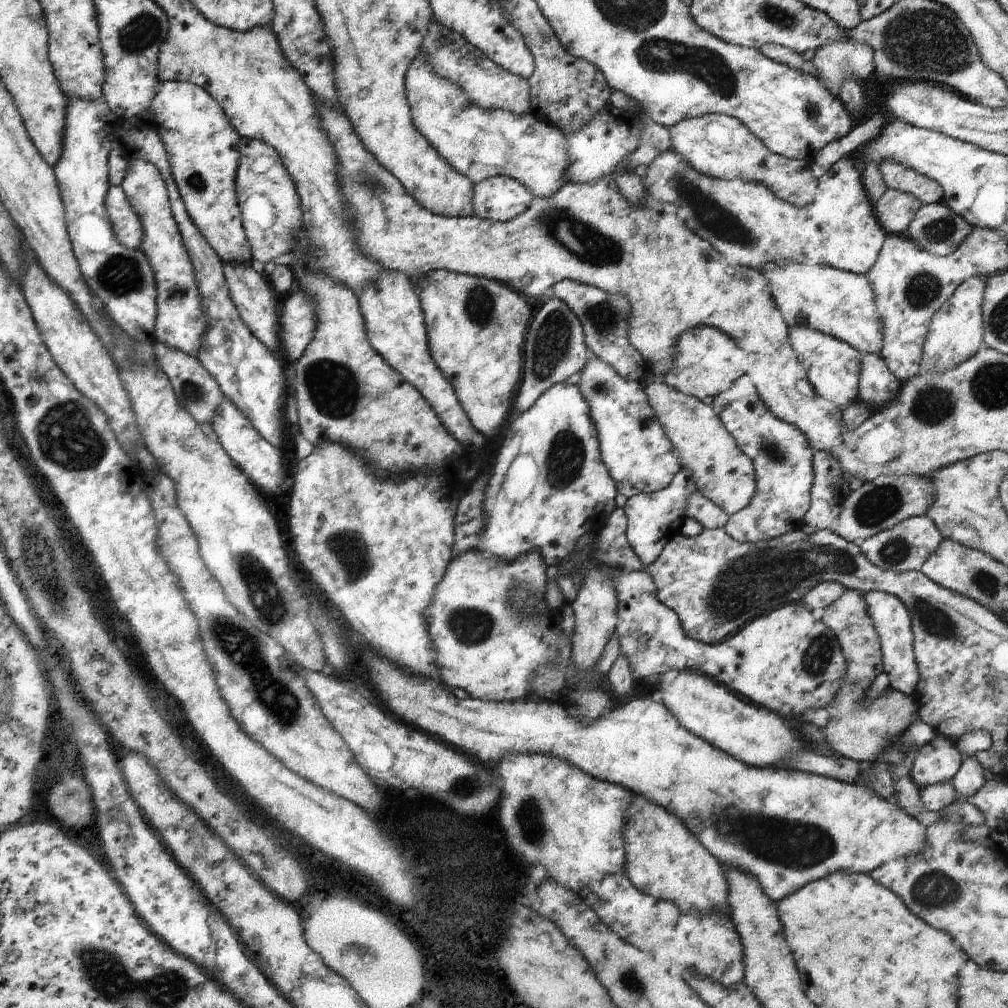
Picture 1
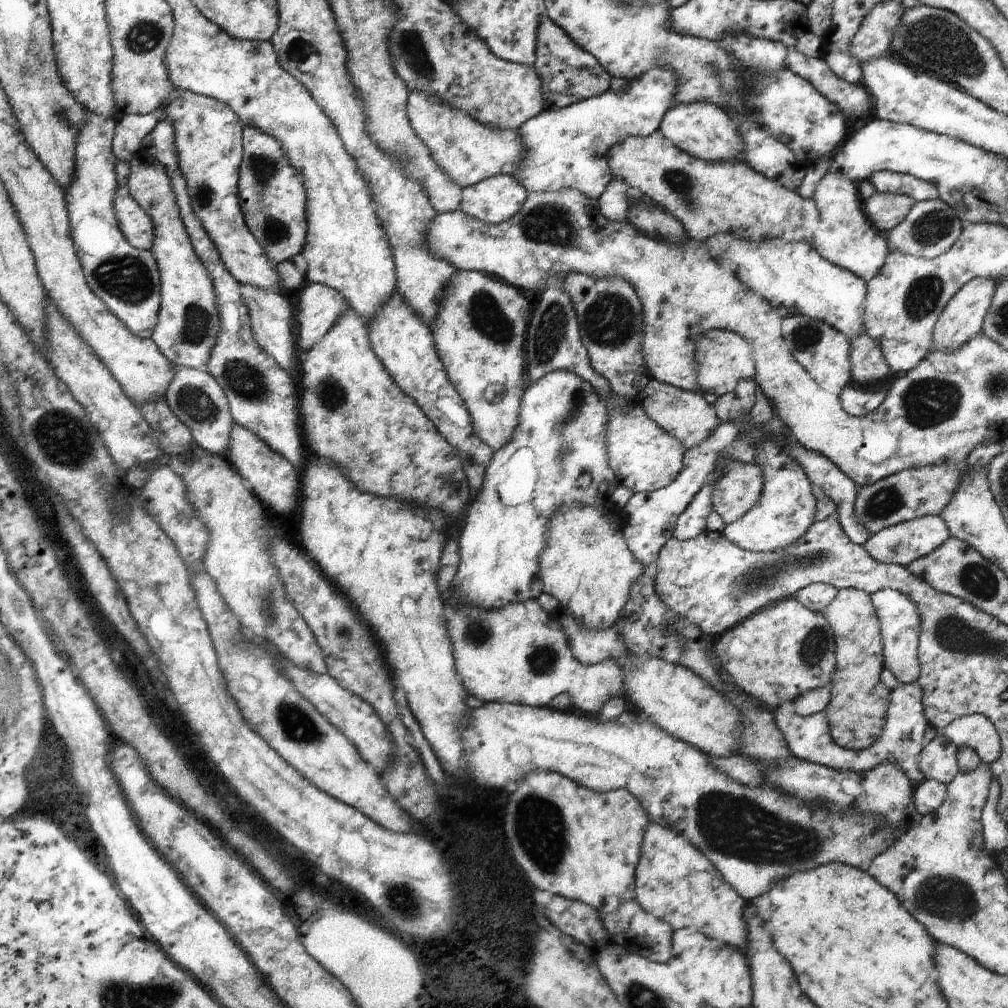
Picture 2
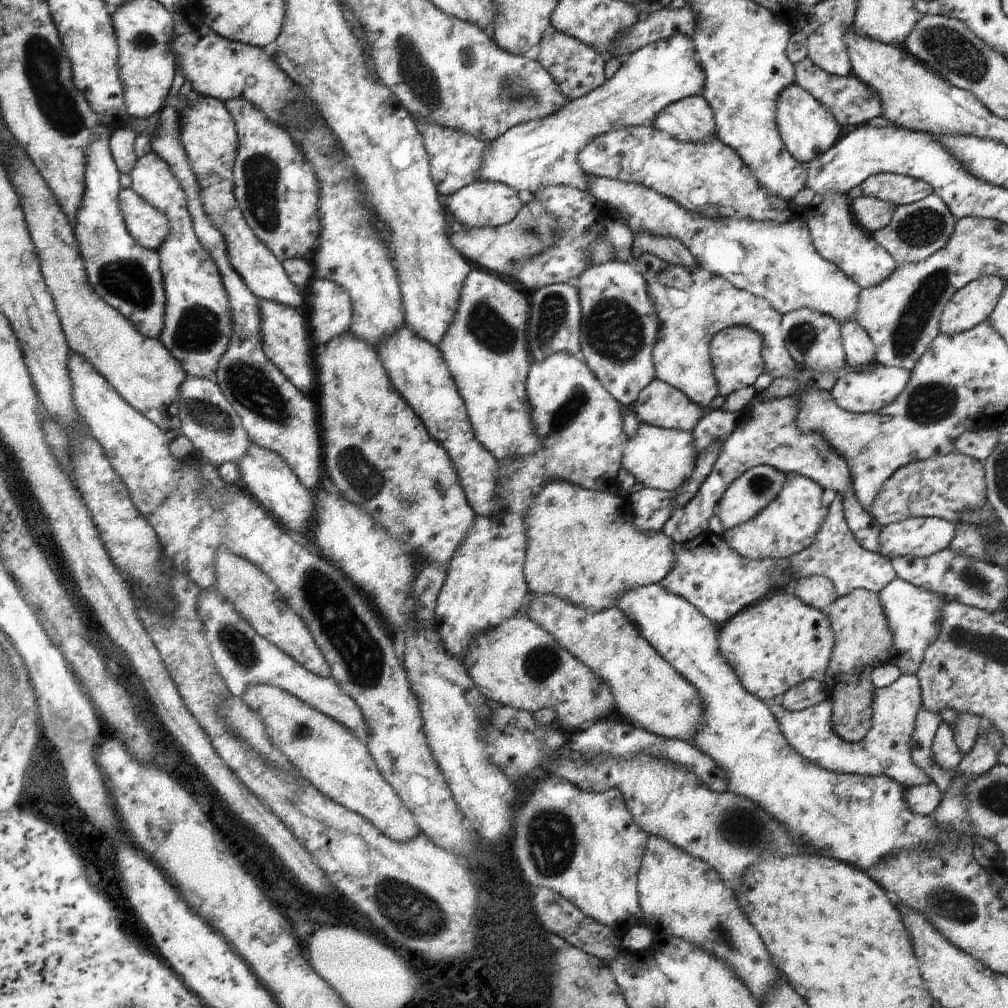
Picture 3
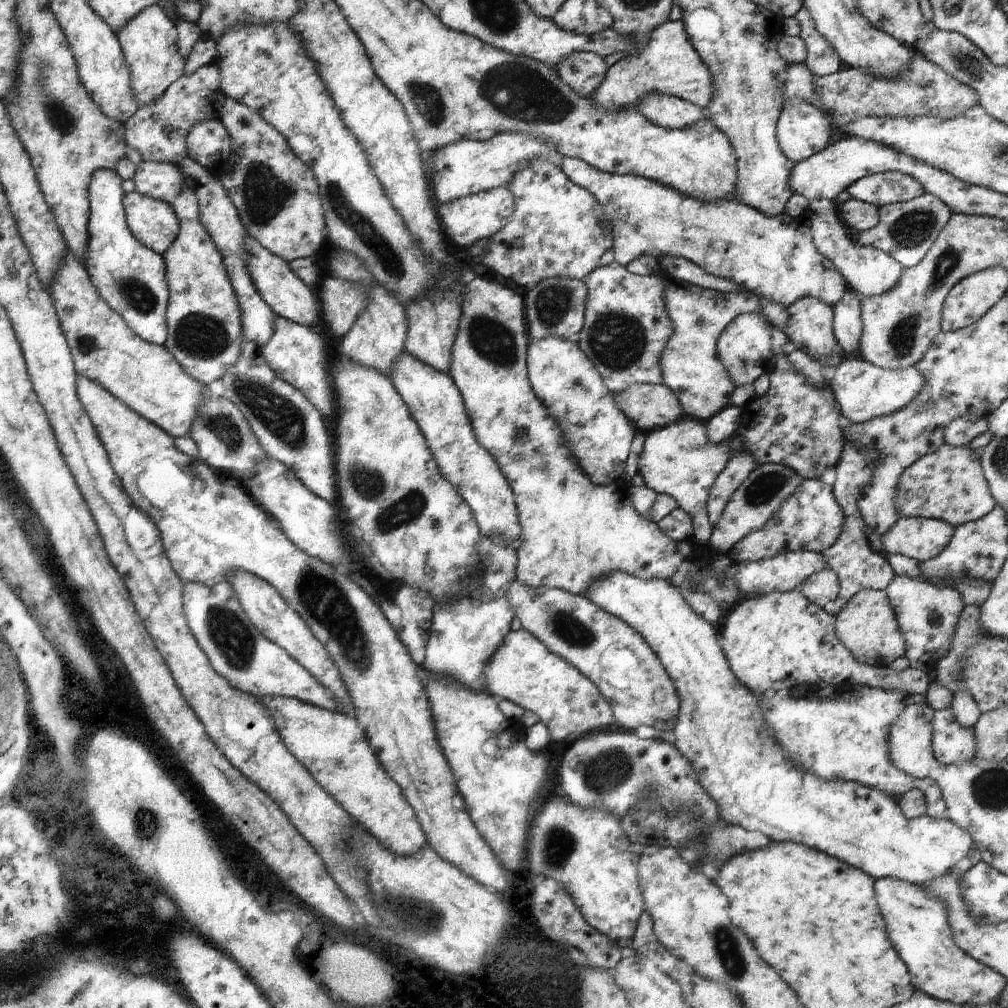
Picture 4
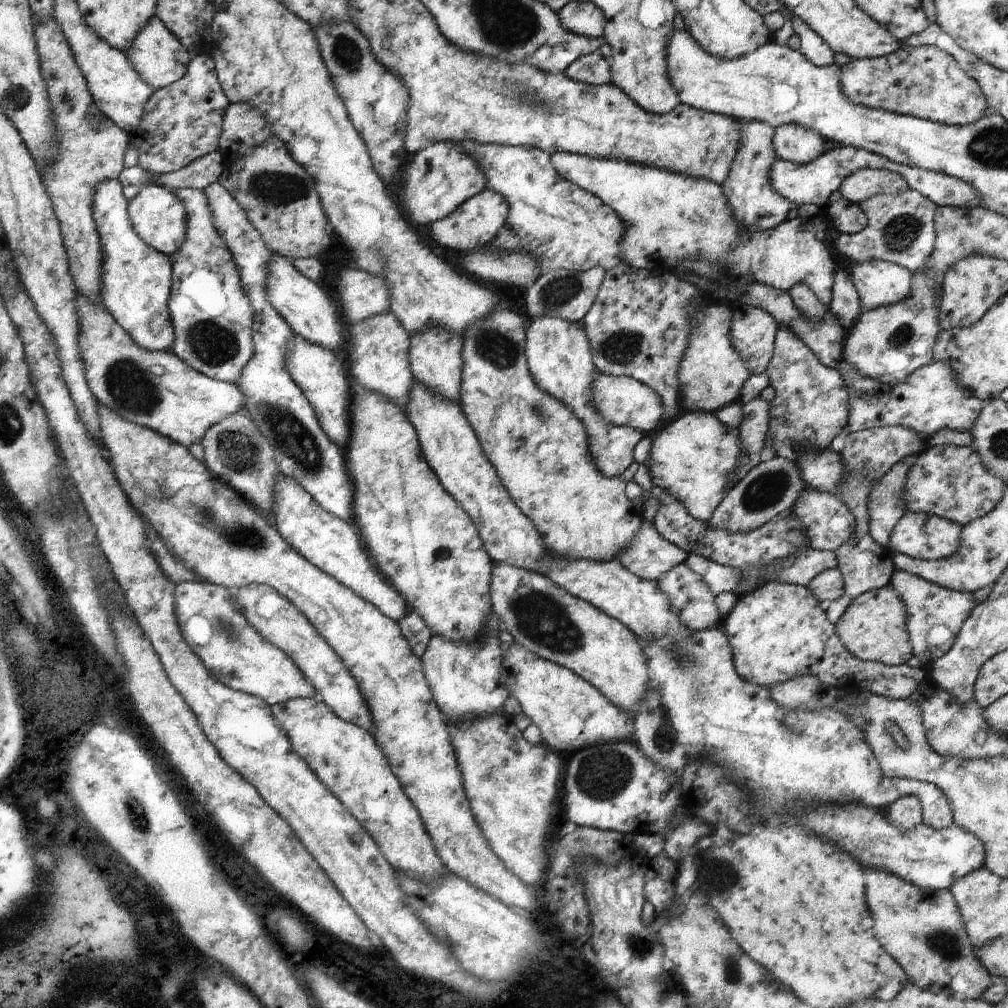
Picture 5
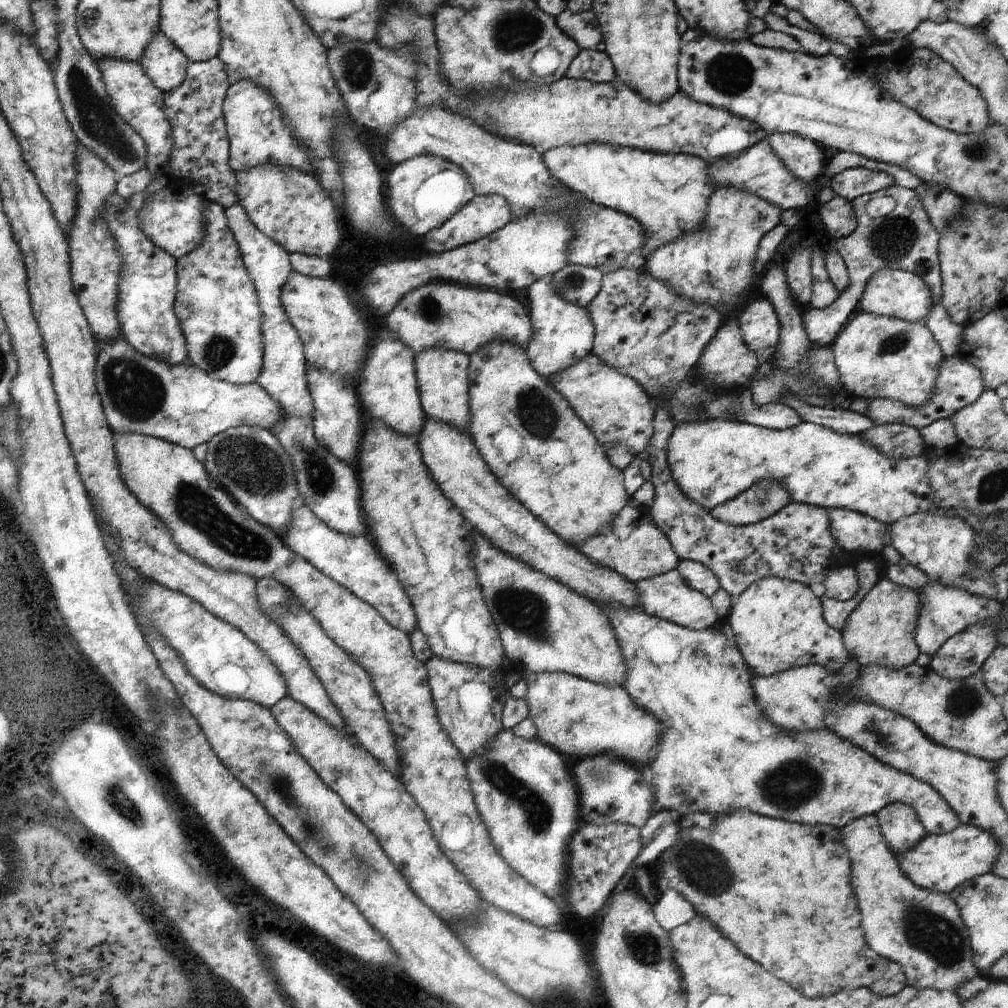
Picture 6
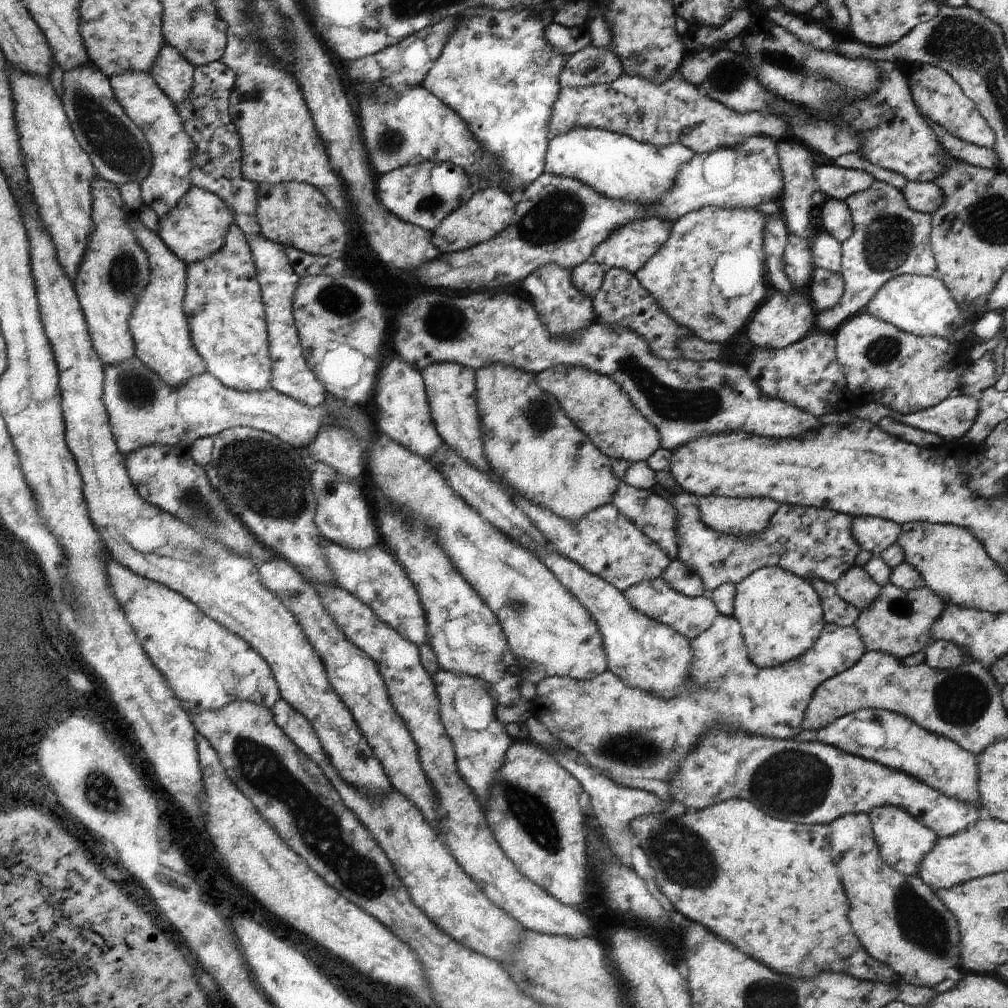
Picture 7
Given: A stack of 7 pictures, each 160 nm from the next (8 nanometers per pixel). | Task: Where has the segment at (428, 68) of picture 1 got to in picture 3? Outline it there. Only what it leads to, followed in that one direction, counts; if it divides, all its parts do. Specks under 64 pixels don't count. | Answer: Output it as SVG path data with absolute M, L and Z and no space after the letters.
M413 117L411 120L422 138L423 148L429 163L430 177L435 183L434 187L439 195L448 196L465 185L476 181L477 170L479 170L479 164L481 164L481 156L487 148L487 142L477 140L471 134L459 129L420 121L417 117Z

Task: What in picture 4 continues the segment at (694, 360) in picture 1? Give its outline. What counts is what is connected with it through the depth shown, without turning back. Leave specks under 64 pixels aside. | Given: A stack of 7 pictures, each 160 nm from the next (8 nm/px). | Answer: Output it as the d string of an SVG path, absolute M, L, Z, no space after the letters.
M753 312L739 314L719 334L715 349L734 387L751 384L761 374L769 374L774 362L774 355L771 351L770 323L763 316L753 314Z

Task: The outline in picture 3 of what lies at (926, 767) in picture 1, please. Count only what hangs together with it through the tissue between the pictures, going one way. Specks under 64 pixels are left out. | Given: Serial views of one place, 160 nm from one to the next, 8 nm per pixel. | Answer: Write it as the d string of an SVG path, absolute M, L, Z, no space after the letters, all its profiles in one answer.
M943 722L937 727L930 751L932 762L944 771L953 771L963 756L955 746L951 727Z

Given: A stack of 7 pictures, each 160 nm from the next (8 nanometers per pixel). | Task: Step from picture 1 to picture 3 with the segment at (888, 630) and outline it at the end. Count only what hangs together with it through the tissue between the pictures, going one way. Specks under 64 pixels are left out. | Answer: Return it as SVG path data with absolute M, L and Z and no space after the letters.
M895 577L878 592L878 599L891 633L891 648L886 656L886 663L898 668L901 675L914 675L921 664L924 648L938 633L940 606L948 598Z

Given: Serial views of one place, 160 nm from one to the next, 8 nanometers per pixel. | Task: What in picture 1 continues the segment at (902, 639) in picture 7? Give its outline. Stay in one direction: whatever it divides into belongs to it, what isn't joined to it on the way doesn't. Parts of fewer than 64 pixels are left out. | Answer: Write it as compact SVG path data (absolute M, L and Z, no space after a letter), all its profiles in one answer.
M845 589L829 606L809 612L835 635L846 662L846 677L836 694L834 704L829 706L832 716L821 730L824 740L828 748L837 755L857 761L873 762L876 754L891 743L890 740L896 734L903 733L910 725L916 714L916 704L911 696L907 698L904 694L887 687L870 706L857 707L873 678L883 671L880 642L867 614L862 595L855 589Z

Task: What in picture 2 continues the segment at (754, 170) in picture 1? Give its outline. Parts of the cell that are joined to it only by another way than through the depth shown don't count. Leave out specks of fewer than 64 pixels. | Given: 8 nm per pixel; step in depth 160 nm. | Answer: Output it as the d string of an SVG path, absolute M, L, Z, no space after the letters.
M708 102L678 104L668 108L658 123L658 132L679 150L699 160L744 162L744 144L731 116Z

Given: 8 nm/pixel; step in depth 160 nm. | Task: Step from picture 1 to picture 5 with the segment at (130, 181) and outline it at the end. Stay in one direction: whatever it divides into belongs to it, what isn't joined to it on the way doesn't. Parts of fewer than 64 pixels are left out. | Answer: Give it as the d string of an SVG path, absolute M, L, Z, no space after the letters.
M164 188L165 190L169 190L171 194L175 194L177 198L179 198L179 202L181 202L181 206L183 206L183 210L185 210L185 242L183 242L182 246L179 246L179 250L173 252L173 254L169 255L169 260L171 260L171 292L169 292L169 300L167 301L168 312L170 313L171 326L173 326L173 344L171 344L170 351L197 372L204 374L207 378L212 378L216 381L225 381L225 382L235 382L239 378L239 374L241 374L241 370L245 367L245 364L249 362L249 358L253 355L253 343L251 338L251 322L253 322L253 313L249 304L249 299L245 292L243 292L243 286L241 286L241 280L239 280L239 275L237 274L237 267L231 260L231 255L229 254L229 250L225 246L221 237L217 234L217 230L212 226L213 224L213 216L211 211L209 210L209 204L207 204L207 198L203 194L201 189L170 189Z

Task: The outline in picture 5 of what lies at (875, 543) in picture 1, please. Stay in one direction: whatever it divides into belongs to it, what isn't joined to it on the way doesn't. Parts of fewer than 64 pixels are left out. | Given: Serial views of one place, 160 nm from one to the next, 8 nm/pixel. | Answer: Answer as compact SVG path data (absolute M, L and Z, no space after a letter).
M905 510L903 516L897 520L896 527L891 530L891 536L887 540L887 550L889 552L899 552L899 554L919 560L947 558L947 556L955 554L955 550L959 546L961 528L959 524L936 515Z

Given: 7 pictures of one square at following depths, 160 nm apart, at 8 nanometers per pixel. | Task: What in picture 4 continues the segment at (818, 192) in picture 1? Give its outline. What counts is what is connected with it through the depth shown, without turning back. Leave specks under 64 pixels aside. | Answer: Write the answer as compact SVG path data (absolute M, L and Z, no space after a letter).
M821 199L811 200L805 210L810 228L810 239L815 249L841 274L843 281L855 293L863 296L879 296L887 290L891 290L899 281L902 267L875 248L871 246L859 246L851 238L847 238L844 224L837 216L837 204L834 201Z

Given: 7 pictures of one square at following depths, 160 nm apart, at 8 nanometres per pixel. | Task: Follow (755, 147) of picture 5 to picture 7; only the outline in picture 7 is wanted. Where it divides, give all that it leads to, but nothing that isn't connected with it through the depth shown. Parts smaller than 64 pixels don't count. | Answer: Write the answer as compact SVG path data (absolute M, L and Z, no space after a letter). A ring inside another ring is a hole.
M705 206L695 212L689 212L681 216L677 221L672 223L671 232L667 242L645 262L645 265L638 269L633 276L641 288L655 300L661 312L671 318L671 322L687 328L693 337L697 337L707 343L717 343L729 345L730 338L735 334L743 334L745 324L749 322L751 314L765 301L770 294L768 283L765 281L764 252L763 252L763 228L765 228L764 216L757 210L749 208L715 208L715 206ZM737 248L749 250L751 256L757 258L759 264L759 280L753 284L749 294L725 298L719 288L715 286L711 274L713 274L713 262L721 256L721 252L729 252L735 256Z

